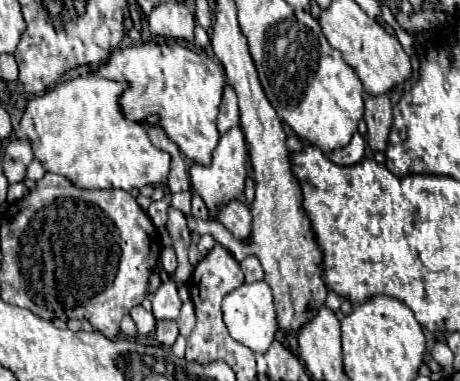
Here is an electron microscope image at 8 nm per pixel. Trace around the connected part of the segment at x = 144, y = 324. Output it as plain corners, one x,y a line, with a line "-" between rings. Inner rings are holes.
134,306
130,310
130,316
138,326
138,334
150,334
154,330
154,326
156,326
156,320
154,320
152,312
146,312
142,306

